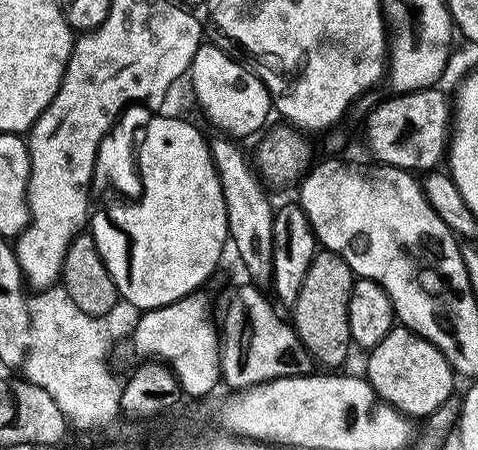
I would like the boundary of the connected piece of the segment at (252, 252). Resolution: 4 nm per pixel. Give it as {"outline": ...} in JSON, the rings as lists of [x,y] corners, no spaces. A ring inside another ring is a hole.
{"outline":[[[219,138],[221,139],[209,139],[209,151],[213,154],[213,164],[217,166],[219,181],[223,185],[223,197],[227,201],[231,247],[232,250],[237,250],[246,273],[253,278],[250,280],[256,286],[265,289],[273,282],[272,253],[275,245],[272,229],[275,207],[269,204],[270,192],[255,170],[250,156],[249,159],[245,156],[244,149],[240,147],[242,144],[236,138]]]}

